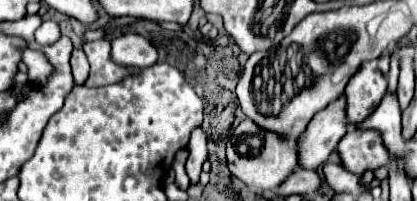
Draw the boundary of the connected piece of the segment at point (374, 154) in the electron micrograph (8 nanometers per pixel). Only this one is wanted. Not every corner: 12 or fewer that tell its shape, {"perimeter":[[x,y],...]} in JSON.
{"perimeter":[[377,130],[347,132],[337,146],[353,174],[387,166]]}

